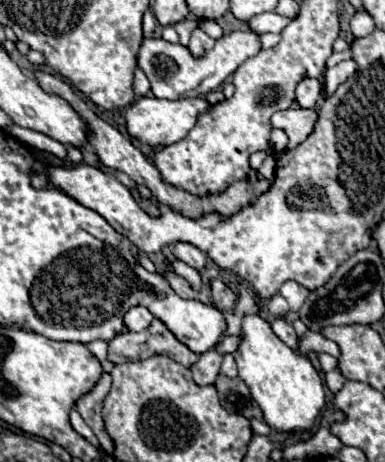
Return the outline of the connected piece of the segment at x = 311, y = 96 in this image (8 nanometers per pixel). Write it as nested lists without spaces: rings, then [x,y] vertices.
[[[304,78],[296,88],[296,98],[302,108],[314,108],[322,94],[322,82],[316,78]]]

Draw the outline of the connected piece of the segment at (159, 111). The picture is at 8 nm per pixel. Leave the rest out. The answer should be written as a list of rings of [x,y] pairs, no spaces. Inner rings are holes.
[[[142,96],[132,102],[132,106],[126,110],[126,132],[134,138],[138,138],[144,144],[150,146],[168,146],[174,142],[180,142],[188,136],[192,126],[196,124],[198,114],[208,108],[208,100],[198,98],[180,98],[180,100],[160,100],[154,96]]]

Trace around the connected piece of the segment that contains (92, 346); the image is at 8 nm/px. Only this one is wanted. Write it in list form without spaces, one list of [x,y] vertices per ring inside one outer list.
[[[92,340],[90,344],[86,344],[86,348],[100,360],[104,362],[106,360],[106,350],[108,350],[108,344],[104,340]]]

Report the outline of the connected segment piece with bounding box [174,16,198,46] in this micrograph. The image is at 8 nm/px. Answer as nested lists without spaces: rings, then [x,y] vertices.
[[[186,18],[186,20],[182,20],[182,22],[178,22],[178,24],[174,24],[174,30],[180,34],[180,44],[182,46],[186,46],[188,44],[188,40],[190,40],[190,34],[192,34],[192,30],[198,26],[198,20],[196,18]]]

